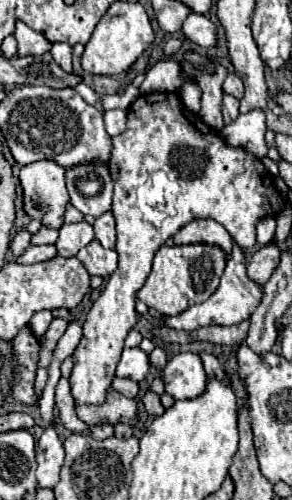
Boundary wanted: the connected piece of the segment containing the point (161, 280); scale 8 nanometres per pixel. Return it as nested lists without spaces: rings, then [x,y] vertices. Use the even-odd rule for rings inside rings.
[[[187,244],[187,246],[161,246],[153,258],[153,270],[147,276],[137,298],[149,308],[159,310],[165,316],[177,316],[193,304],[205,302],[219,286],[225,270],[227,254],[219,246]]]

